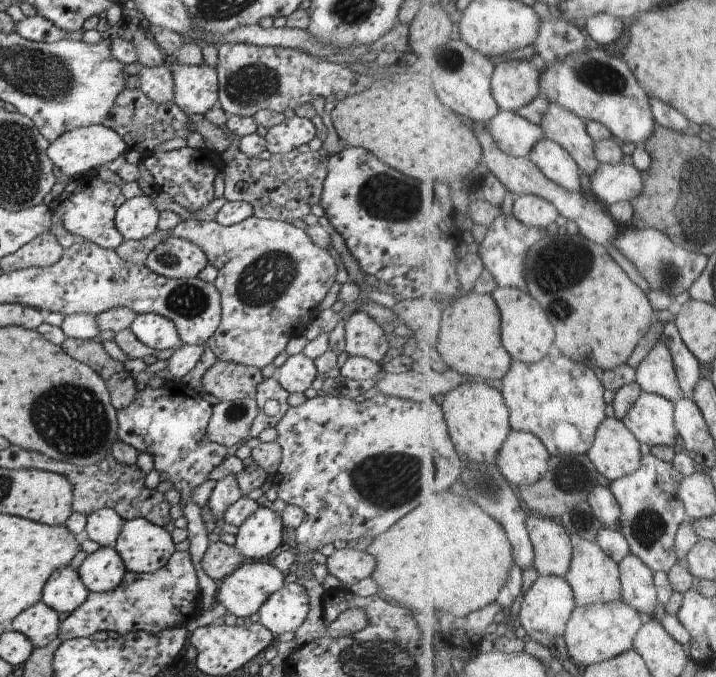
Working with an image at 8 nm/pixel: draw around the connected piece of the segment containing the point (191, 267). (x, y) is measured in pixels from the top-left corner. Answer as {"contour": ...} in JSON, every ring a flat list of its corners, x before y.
{"contour":[[168,237,166,240,159,242,153,251,150,251,145,262,145,265,157,275,171,279,198,277,198,273,208,264,207,256,197,244,176,237]]}

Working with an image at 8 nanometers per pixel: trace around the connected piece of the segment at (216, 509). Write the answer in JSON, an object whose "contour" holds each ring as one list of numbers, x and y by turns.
{"contour":[[233,474,221,478,212,490,207,502,208,511,213,522,223,522,223,514,232,503,239,500,242,494,237,478,234,478]]}

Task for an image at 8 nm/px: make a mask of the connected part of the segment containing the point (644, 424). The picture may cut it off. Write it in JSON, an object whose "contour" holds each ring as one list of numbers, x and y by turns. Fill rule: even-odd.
{"contour":[[645,392,624,420,652,448,678,446,682,434,677,421,677,403,668,397]]}

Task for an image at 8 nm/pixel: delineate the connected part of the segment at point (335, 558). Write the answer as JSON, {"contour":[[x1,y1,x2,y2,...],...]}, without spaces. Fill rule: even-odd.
{"contour":[[346,547,335,550,327,558,327,568,329,574,336,577,342,586,350,589,352,584,356,584,362,578,371,576,375,569,375,558,368,552]]}

